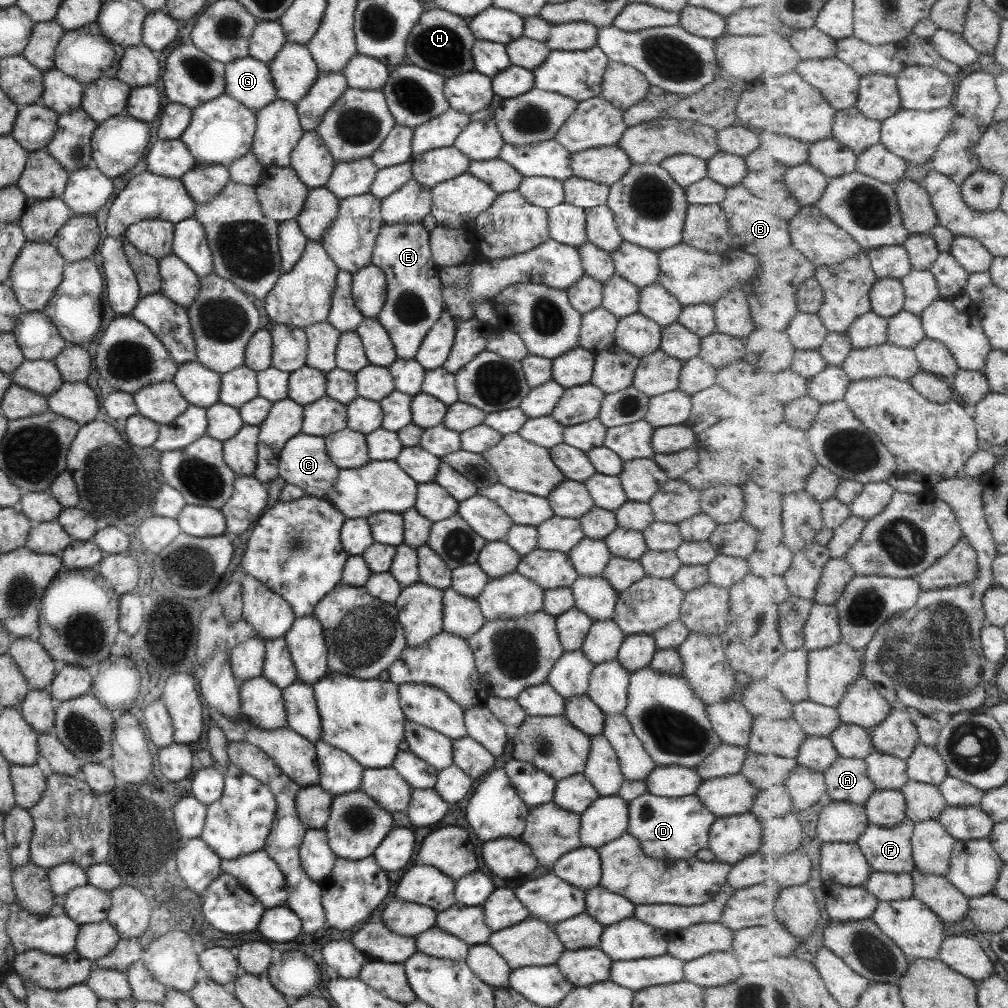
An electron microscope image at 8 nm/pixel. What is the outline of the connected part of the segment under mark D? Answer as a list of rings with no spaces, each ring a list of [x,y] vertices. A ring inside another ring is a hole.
[[[646,792],[630,800],[627,810],[626,832],[639,841],[642,853],[669,861],[689,858],[697,851],[707,849],[709,829],[717,818],[695,795],[665,798]]]

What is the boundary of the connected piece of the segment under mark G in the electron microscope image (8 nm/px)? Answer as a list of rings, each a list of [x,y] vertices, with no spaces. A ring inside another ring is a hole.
[[[250,56],[224,65],[224,93],[254,113],[276,99],[269,67]]]

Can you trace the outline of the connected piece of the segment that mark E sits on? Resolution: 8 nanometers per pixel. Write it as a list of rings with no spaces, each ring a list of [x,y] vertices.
[[[421,223],[384,225],[376,237],[370,263],[381,269],[386,280],[386,298],[376,317],[387,331],[397,359],[411,360],[420,342],[440,317],[444,304],[438,269],[430,255],[429,232]]]

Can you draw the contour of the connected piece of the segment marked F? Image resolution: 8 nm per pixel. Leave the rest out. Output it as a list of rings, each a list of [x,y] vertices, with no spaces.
[[[907,817],[897,826],[870,824],[866,828],[857,844],[874,871],[911,875],[916,870],[912,846],[915,823]]]

